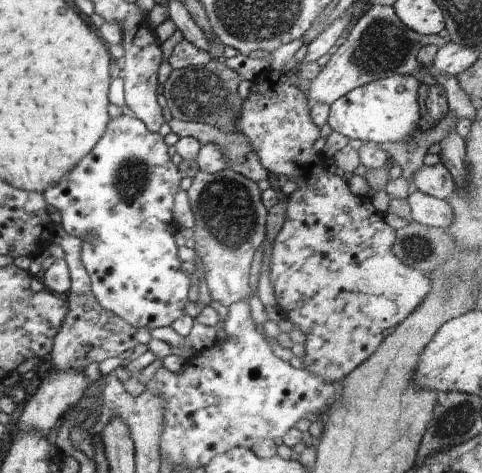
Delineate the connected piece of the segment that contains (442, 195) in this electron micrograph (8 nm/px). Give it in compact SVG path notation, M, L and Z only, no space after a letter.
M440 161L433 166L422 166L412 179L418 191L445 201L457 188L453 176Z

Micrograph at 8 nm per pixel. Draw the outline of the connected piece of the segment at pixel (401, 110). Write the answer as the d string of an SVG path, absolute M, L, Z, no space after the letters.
M390 74L347 92L336 99L327 118L333 131L350 139L375 145L384 142L404 142L410 139L420 126L419 94L421 81L414 75Z

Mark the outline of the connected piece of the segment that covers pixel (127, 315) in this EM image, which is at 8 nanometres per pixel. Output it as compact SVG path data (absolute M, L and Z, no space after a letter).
M120 114L108 120L104 136L64 174L43 192L44 200L61 214L62 228L82 241L82 264L91 280L91 292L102 309L117 314L136 329L154 329L171 324L184 314L188 304L190 279L180 269L175 241L172 207L181 190L182 174L168 156L168 145L159 133L148 131L137 117Z

